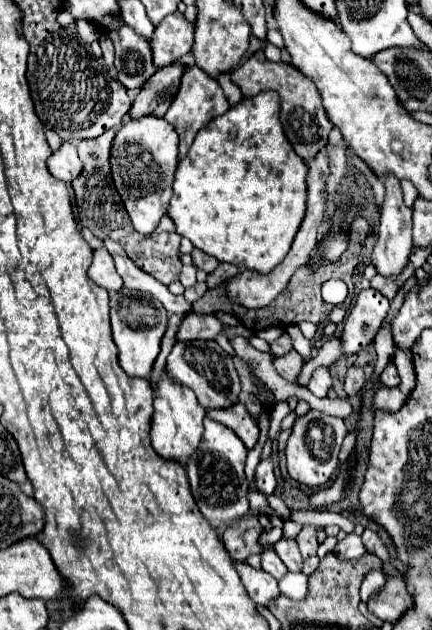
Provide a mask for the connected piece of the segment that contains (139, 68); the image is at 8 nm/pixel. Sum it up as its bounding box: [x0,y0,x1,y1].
[109,23,157,91]

